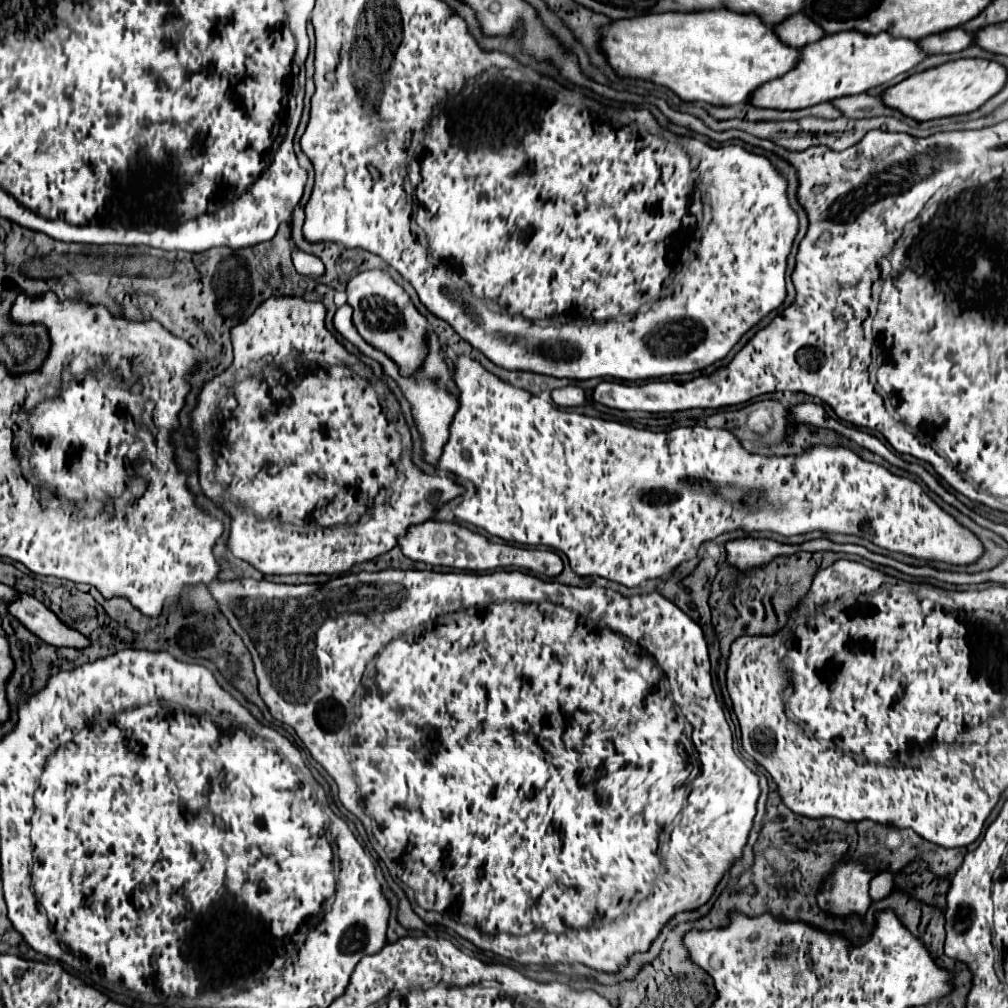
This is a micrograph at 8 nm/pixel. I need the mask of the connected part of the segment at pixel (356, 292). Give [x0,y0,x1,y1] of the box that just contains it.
[347,269,429,375]

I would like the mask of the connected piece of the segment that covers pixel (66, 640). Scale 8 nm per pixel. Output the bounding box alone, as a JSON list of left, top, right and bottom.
[9,593,89,649]

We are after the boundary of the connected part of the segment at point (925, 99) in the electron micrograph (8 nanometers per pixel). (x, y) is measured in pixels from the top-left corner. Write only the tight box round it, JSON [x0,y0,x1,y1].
[881,59,1007,121]

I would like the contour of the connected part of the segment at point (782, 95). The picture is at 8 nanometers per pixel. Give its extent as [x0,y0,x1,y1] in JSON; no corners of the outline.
[749,31,927,109]

